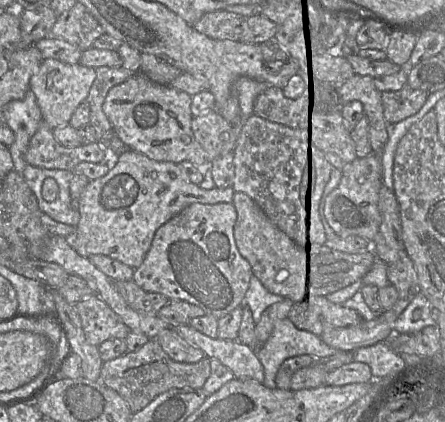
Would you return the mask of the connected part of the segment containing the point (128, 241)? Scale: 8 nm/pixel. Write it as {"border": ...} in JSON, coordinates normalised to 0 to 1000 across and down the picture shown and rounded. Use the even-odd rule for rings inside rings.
{"border":[[[285,355],[249,382],[249,400],[229,422],[202,429],[175,479],[178,528],[171,552],[151,562],[153,578],[182,607],[234,604],[283,626],[297,637],[310,635],[333,600],[351,547],[413,493],[434,481],[488,483],[519,481],[524,445],[454,448],[413,424],[398,389],[353,384],[321,365]]]}

